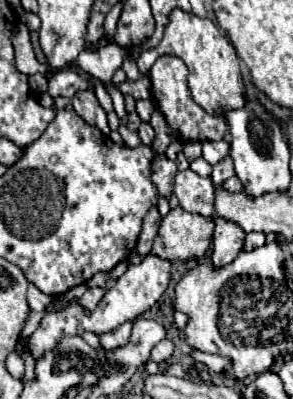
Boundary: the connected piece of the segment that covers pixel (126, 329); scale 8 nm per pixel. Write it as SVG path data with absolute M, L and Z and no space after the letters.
M125 322L121 328L117 328L117 332L107 332L105 336L99 336L101 346L103 346L105 350L117 350L117 348L125 346L125 344L129 342L131 328L133 328L133 324L131 324L131 322Z

